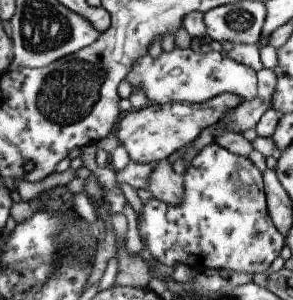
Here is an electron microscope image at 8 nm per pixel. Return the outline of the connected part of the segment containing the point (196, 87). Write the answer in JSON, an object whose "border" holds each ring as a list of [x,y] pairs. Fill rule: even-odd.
{"border":[[[203,48],[201,52],[188,49],[177,49],[162,52],[158,57],[142,55],[140,61],[130,69],[125,77],[134,89],[144,91],[150,103],[164,105],[173,103],[190,103],[200,105],[222,95],[231,93],[245,100],[258,95],[258,75],[252,67],[240,64],[219,52]]]}

